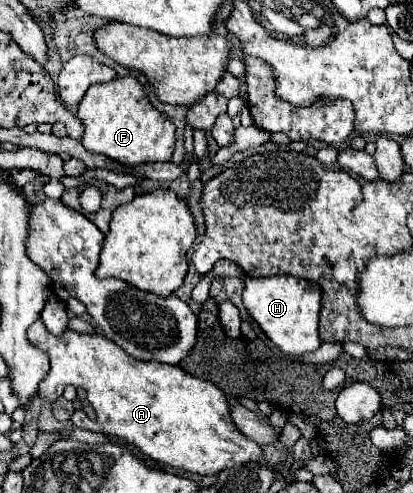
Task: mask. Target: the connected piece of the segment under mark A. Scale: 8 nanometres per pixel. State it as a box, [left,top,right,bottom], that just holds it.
[28,319,264,475]

